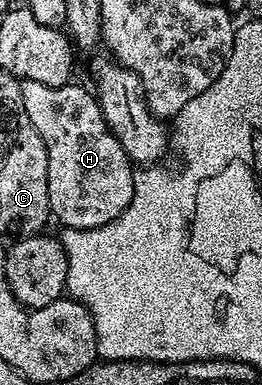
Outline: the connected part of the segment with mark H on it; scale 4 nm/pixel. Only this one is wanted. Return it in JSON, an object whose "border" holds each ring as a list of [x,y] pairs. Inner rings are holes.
{"border":[[[41,81],[20,82],[21,97],[25,101],[25,113],[29,113],[29,121],[41,133],[47,150],[49,161],[49,205],[51,215],[63,222],[64,228],[93,229],[121,217],[125,209],[133,201],[133,181],[135,171],[131,158],[125,153],[121,141],[109,129],[103,111],[99,108],[99,100],[90,90],[75,87],[74,82],[64,87],[41,85]]]}

